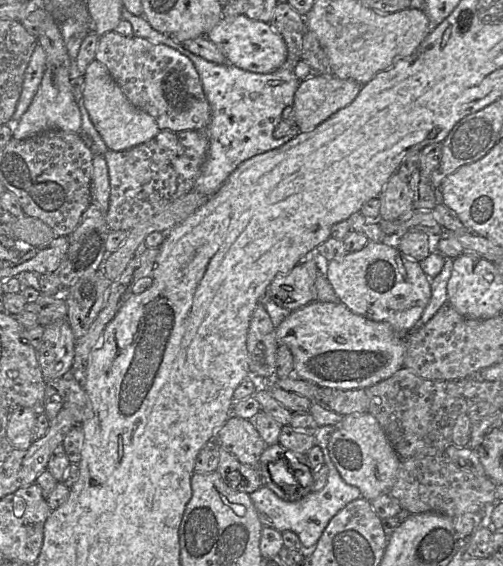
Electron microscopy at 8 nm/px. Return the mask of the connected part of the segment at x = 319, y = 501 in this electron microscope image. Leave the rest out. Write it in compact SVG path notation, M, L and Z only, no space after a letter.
M335 426L319 427L315 436L316 445L322 449L324 464L328 467L328 477L326 485L317 492L310 492L297 501L285 501L279 498L267 486L263 485L258 490L252 492L250 498L257 510L262 526L275 528L281 533L290 530L296 533L307 550L313 550L324 529L330 520L348 503L361 497L361 492L356 486L347 484L340 476L338 470L331 461L328 443Z

